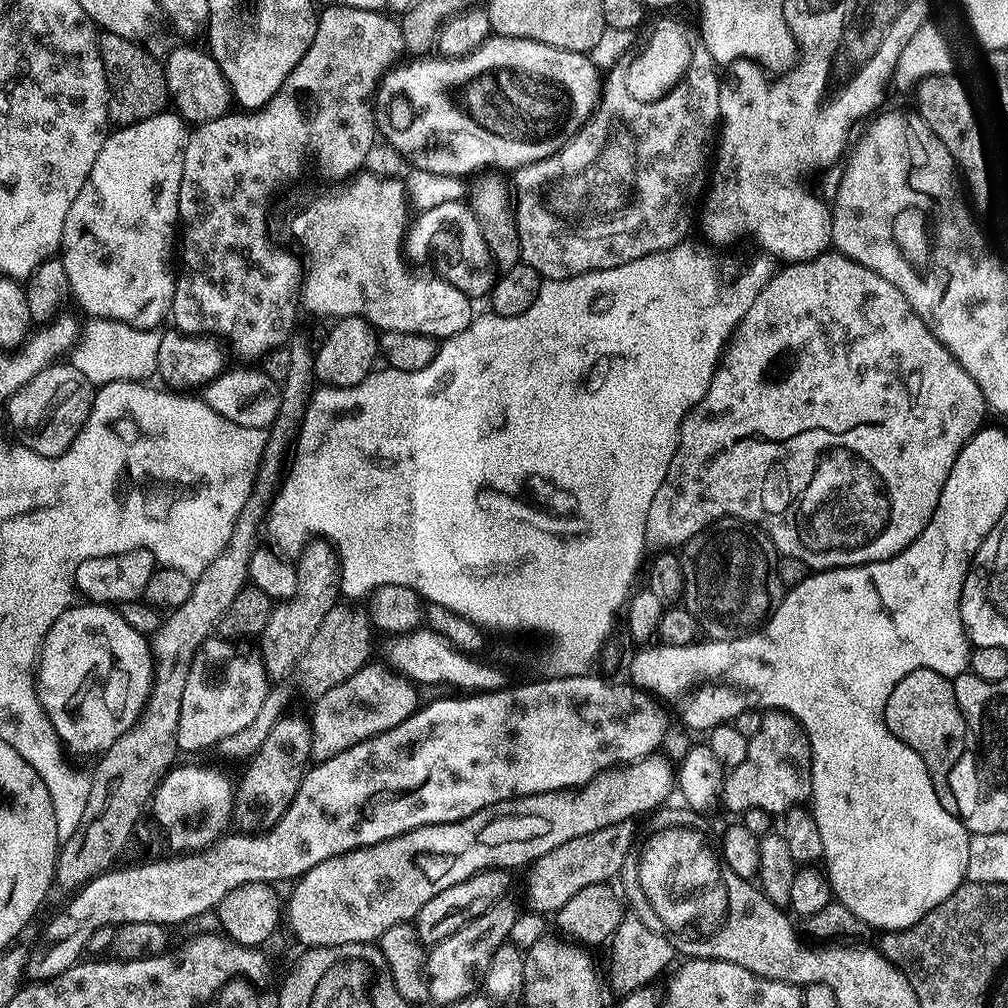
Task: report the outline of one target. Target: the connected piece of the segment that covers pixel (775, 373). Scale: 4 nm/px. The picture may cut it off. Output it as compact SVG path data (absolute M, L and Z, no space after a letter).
M835 250L815 256L813 260L785 263L781 268L784 269L768 279L768 284L758 298L754 298L750 310L746 310L737 324L702 397L704 416L712 416L712 412L720 416L720 408L728 408L728 416L732 416L732 432L736 432L732 448L740 448L740 456L744 456L744 464L748 464L748 492L752 492L756 500L752 500L748 508L740 504L740 508L732 508L732 512L748 512L748 516L756 516L756 520L760 520L760 516L768 516L768 520L760 520L760 531L772 539L780 556L798 558L809 570L854 568L857 564L889 560L891 556L907 550L932 521L942 486L946 486L946 478L950 478L950 470L954 470L958 454L985 423L984 395L978 382L962 370L950 350L946 350L914 314L902 290L874 274L874 270Z

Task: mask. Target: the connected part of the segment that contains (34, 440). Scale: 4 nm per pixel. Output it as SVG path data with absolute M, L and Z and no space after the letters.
M57 362L49 368L44 368L30 382L26 382L17 392L11 393L7 397L8 420L12 423L12 428L16 431L17 438L20 439L17 441L23 447L30 449L31 452L37 452L39 456L51 458L67 452L90 414L93 395L94 385L72 363Z

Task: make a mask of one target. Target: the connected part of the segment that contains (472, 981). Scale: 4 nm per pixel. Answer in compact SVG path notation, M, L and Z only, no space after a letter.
M510 898L499 900L486 910L486 913L480 914L450 938L444 939L429 949L424 972L428 977L426 992L430 1000L432 998L436 1002L451 1004L471 995L477 989L489 968L494 950L500 948L511 937L518 915L518 908L515 908L511 900Z

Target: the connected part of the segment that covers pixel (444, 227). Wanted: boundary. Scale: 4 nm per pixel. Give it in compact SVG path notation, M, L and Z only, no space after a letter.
M459 200L419 213L406 229L402 248L407 259L412 259L416 264L432 260L433 266L436 267L435 275L450 286L462 290L462 294L467 296L487 297L496 282L497 273L492 263L492 251L488 249L471 207Z

